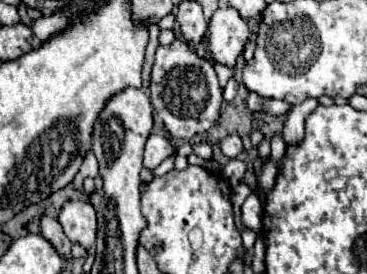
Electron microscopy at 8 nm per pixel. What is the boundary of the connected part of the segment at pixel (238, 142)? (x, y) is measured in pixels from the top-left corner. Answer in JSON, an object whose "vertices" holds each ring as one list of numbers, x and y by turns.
{"vertices":[[237,134,227,136,227,138,221,142,221,150,223,150,225,156,237,158,237,156,243,152,243,140,241,140,241,136,237,136]]}

